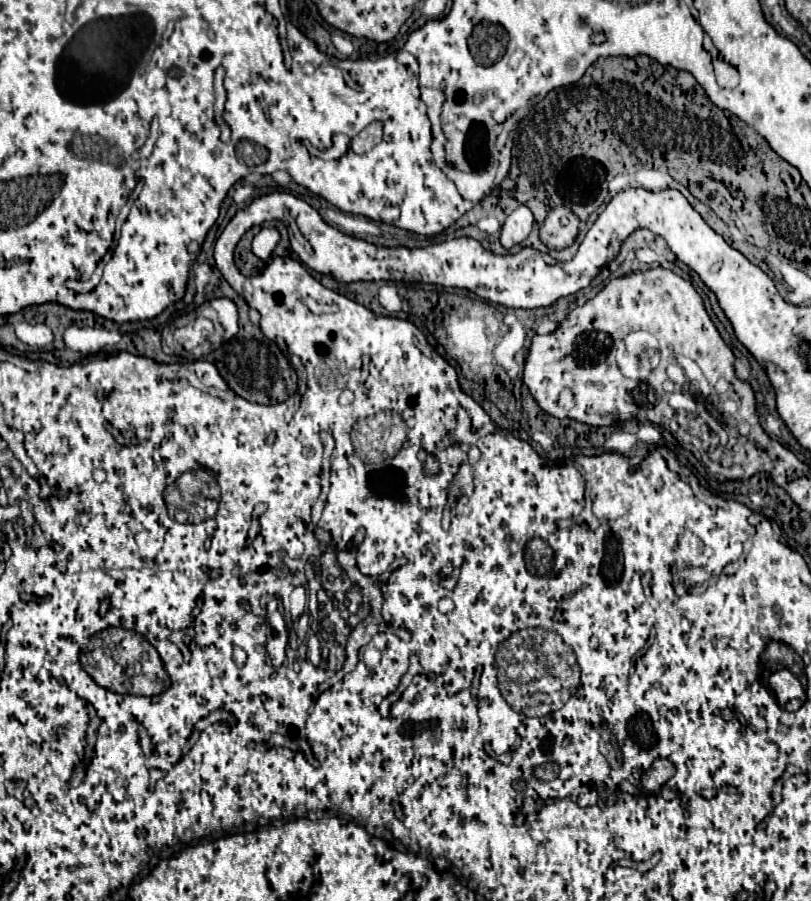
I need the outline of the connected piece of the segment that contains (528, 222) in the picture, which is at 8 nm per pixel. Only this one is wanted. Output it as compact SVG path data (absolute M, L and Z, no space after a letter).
M518 206L504 222L502 226L502 234L500 234L500 242L506 250L522 244L530 232L534 228L534 216L530 212L528 206Z

